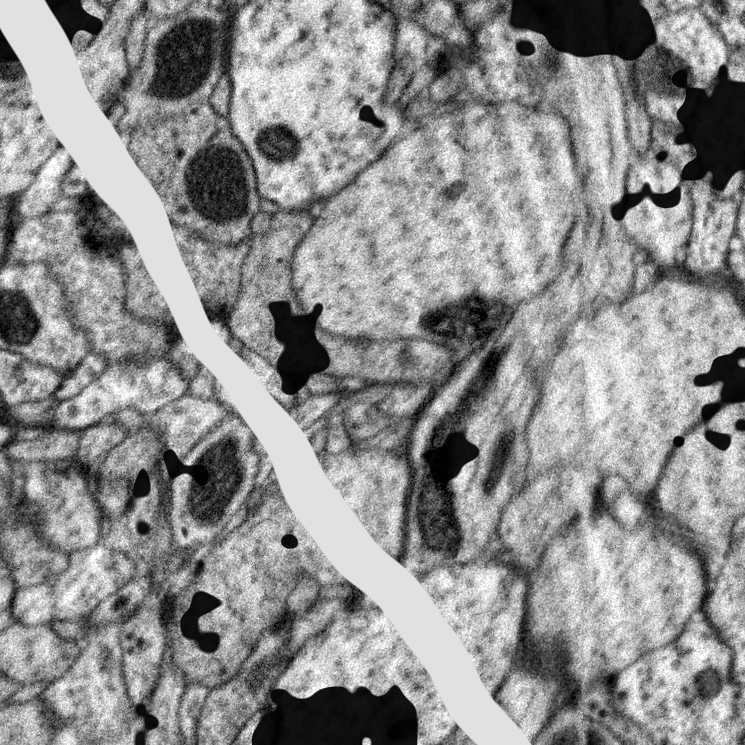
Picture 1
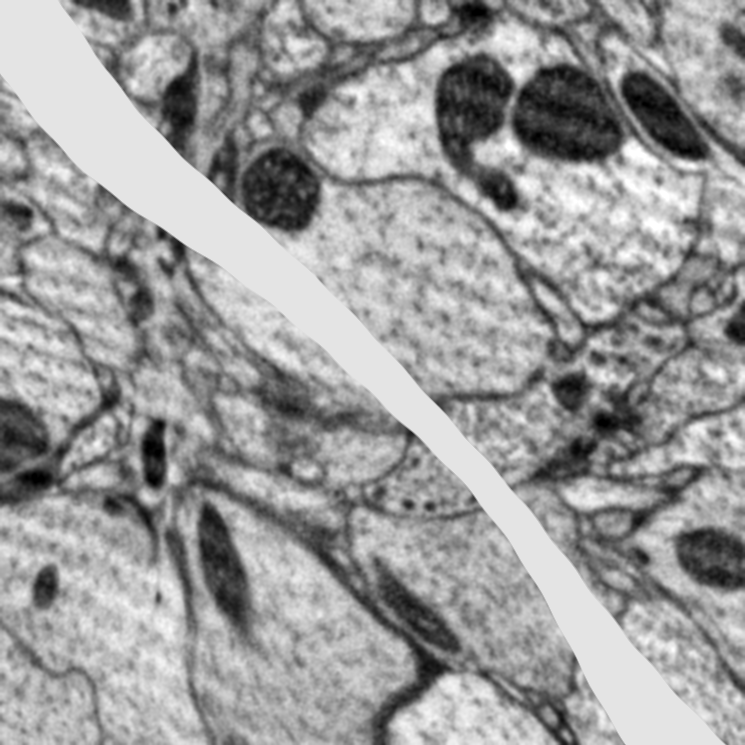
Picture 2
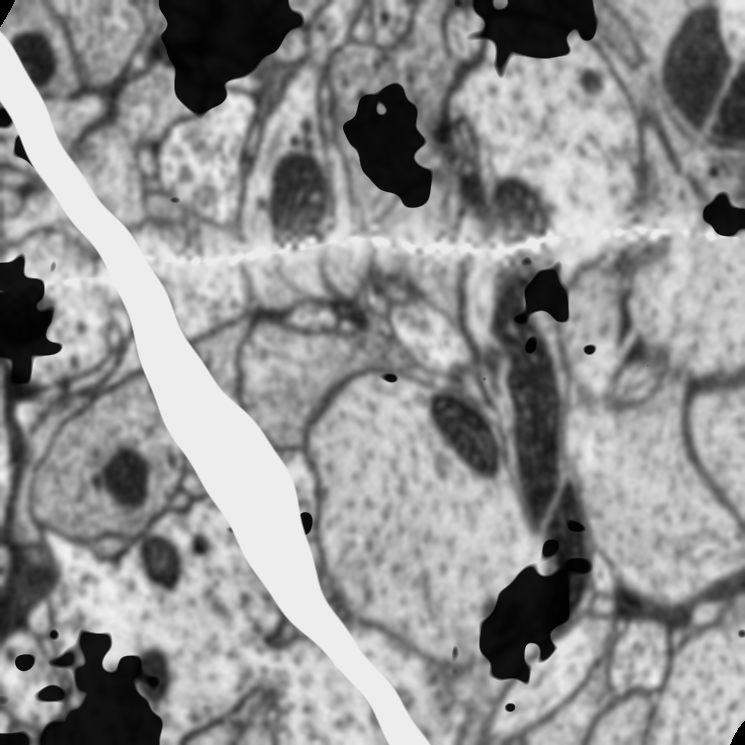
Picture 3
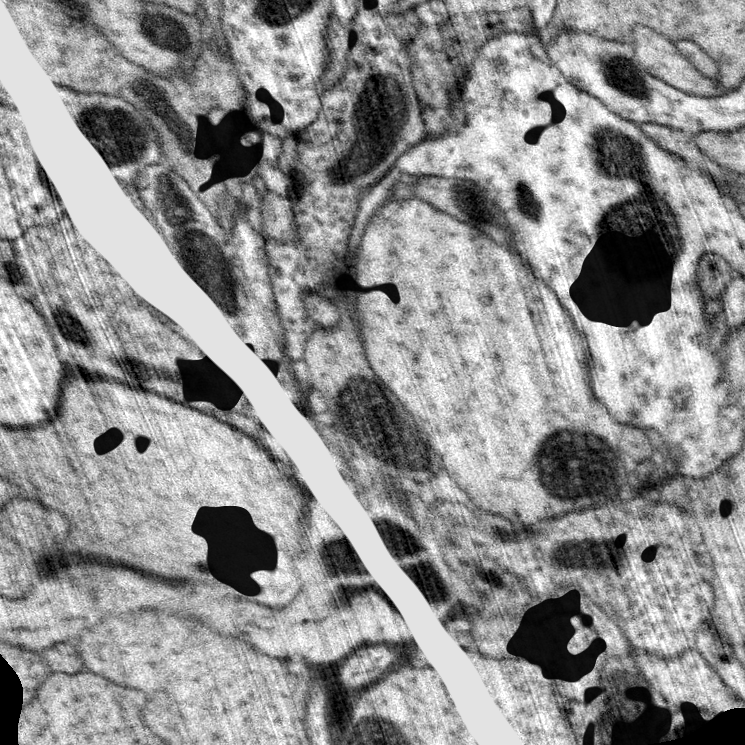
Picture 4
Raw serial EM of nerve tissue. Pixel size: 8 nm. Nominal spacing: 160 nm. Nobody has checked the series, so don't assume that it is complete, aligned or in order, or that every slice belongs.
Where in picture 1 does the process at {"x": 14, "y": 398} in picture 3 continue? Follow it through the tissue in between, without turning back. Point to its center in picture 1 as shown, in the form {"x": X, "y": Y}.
{"x": 38, "y": 198}

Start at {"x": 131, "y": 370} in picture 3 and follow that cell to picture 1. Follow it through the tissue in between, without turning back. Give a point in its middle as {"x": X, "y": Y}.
{"x": 144, "y": 387}

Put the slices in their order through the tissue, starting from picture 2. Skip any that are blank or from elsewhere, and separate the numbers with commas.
2, 4, 1, 3

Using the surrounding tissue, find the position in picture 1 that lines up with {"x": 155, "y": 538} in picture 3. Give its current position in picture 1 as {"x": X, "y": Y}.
{"x": 258, "y": 145}

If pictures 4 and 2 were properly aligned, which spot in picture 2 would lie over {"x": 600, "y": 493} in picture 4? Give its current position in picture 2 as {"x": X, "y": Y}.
{"x": 240, "y": 151}

